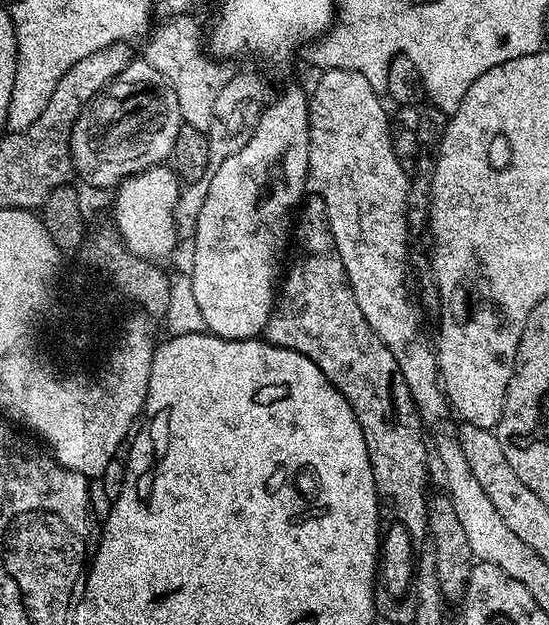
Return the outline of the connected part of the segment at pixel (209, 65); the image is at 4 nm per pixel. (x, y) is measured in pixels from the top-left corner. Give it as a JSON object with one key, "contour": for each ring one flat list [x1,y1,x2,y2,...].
{"contour":[[178,16,161,24,165,26,159,27,154,32,143,58,165,77,171,88,175,88,182,123,205,132,208,131,213,119,215,96,223,92,223,84,229,81,231,74,221,67,224,65,220,61,214,60,208,53,201,54,203,34,201,38,196,24,191,19,189,16]]}

